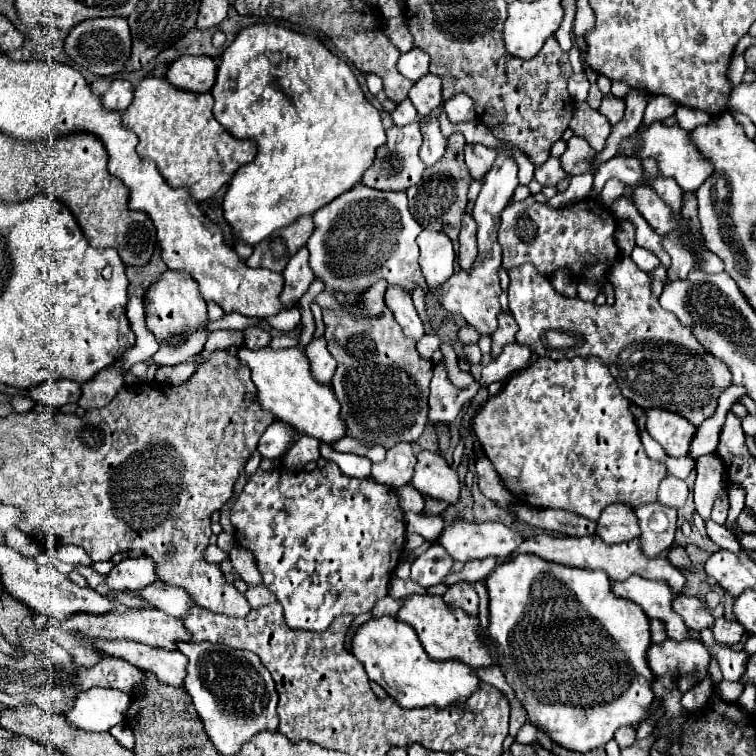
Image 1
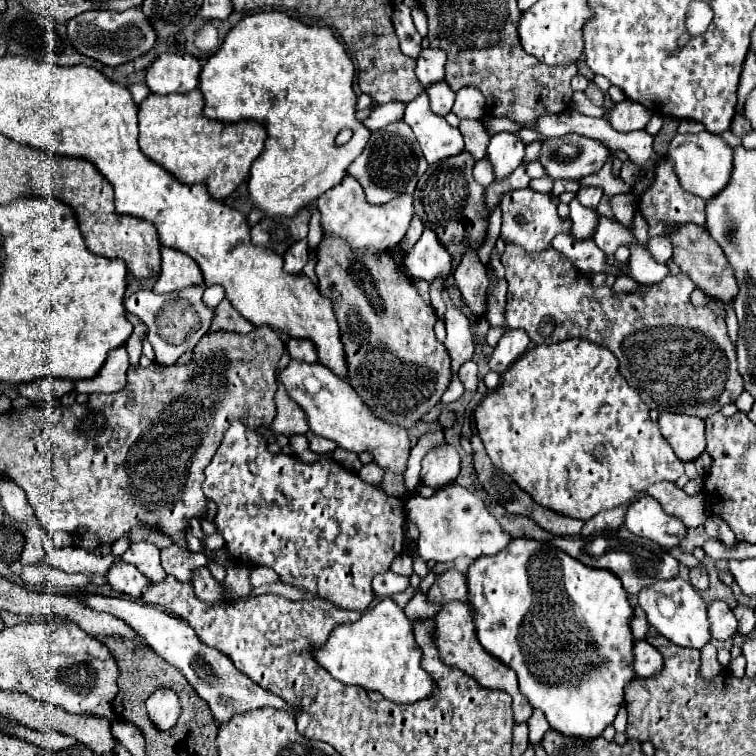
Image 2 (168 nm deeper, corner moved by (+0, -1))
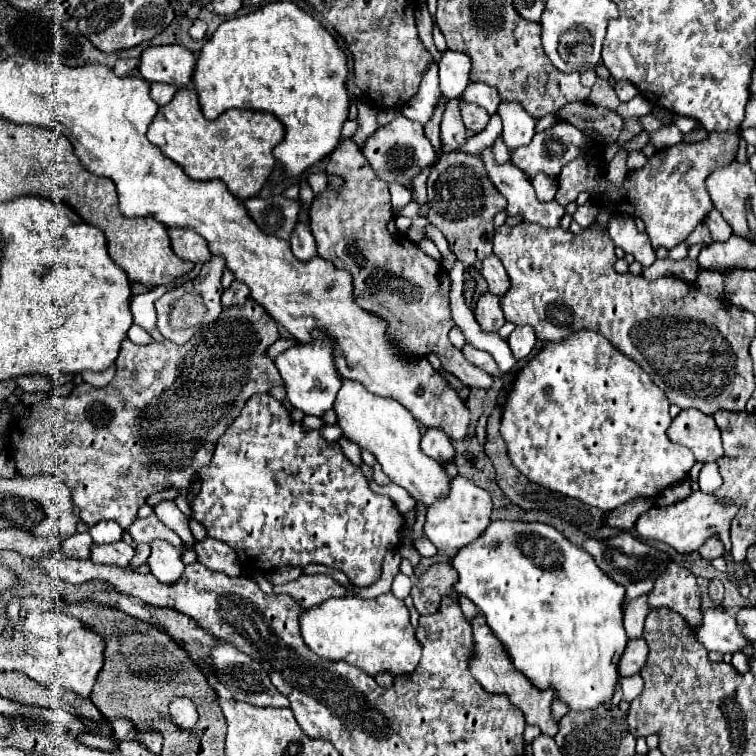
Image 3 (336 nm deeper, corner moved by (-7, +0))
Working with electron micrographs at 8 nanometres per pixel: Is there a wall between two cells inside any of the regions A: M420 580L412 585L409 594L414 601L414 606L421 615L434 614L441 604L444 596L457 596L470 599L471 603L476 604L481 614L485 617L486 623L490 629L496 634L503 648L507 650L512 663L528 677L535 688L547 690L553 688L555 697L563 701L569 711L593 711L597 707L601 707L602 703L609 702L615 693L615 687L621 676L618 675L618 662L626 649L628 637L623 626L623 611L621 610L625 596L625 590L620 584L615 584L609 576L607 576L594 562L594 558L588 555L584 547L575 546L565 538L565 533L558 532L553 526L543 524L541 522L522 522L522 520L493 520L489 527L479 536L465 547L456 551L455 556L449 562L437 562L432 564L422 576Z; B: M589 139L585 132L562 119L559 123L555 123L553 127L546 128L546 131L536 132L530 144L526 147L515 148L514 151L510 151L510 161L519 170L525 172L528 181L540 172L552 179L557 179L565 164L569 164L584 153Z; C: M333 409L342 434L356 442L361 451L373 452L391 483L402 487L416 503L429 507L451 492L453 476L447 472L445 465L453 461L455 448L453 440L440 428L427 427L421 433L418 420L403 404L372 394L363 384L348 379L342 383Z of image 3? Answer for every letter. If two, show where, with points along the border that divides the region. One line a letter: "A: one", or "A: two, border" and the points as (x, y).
A: two, border (449, 562), (456, 573), (456, 579), (453, 584), (453, 590), (456, 595)
B: one
C: two, border (422, 433), (420, 435), (420, 449), (426, 455), (444, 465)

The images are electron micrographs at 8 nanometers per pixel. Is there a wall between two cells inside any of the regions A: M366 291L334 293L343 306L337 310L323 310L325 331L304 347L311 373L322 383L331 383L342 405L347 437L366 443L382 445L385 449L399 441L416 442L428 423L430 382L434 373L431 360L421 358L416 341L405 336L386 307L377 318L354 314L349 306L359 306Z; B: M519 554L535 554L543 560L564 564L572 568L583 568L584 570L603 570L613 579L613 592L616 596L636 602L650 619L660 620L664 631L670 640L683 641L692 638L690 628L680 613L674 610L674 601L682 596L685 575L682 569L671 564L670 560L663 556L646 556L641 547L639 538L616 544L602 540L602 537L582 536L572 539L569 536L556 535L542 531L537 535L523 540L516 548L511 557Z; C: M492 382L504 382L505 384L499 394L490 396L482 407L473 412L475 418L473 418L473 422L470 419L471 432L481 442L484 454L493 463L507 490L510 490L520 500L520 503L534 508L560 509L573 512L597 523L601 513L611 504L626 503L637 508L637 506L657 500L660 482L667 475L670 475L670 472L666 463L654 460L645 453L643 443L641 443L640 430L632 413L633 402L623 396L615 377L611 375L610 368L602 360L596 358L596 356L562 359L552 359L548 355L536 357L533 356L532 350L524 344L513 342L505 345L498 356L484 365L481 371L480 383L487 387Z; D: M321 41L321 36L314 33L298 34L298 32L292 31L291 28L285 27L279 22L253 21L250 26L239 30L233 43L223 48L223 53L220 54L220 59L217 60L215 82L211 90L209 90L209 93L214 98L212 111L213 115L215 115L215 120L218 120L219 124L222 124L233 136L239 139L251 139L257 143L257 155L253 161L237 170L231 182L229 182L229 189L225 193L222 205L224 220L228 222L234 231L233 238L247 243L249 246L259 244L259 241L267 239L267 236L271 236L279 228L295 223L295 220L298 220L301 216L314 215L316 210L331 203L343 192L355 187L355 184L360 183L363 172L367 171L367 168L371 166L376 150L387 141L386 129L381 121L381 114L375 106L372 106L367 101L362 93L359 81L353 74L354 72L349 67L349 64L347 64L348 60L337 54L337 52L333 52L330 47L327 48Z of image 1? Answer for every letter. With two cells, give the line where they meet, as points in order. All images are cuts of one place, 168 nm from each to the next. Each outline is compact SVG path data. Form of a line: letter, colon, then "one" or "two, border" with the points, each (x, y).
A: two, border (324, 334), (326, 347), (336, 364), (330, 379), (331, 382)
B: two, border (614, 581), (624, 580), (634, 574), (650, 579), (663, 578), (675, 591), (681, 593)
C: two, border (533, 356), (524, 367), (515, 371), (504, 382)
D: one

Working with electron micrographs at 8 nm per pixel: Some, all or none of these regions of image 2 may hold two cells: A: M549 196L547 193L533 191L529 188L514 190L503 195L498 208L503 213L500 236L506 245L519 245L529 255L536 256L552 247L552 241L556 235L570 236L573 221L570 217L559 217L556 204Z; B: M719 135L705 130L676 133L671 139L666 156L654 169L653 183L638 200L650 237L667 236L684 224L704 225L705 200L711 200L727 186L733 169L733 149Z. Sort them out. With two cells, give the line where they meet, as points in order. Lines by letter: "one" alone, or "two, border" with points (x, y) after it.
A: one
B: two, border (665, 157), (671, 161), (672, 169), (681, 187), (704, 200)

